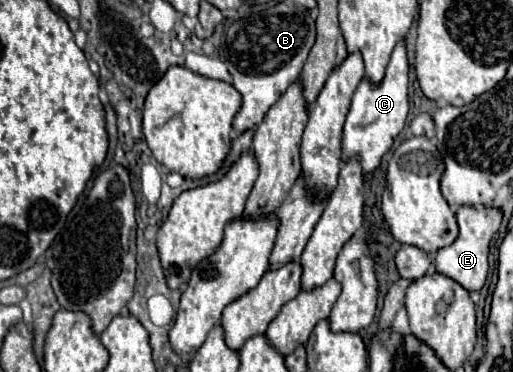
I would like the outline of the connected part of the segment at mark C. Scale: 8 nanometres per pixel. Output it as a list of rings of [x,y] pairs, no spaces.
[[[398,42],[390,62],[386,66],[386,74],[382,82],[370,82],[362,78],[358,84],[352,104],[344,122],[344,156],[346,162],[350,156],[360,156],[360,164],[364,174],[368,176],[382,160],[382,156],[392,148],[392,140],[402,132],[408,116],[408,56],[406,56],[406,42]]]

